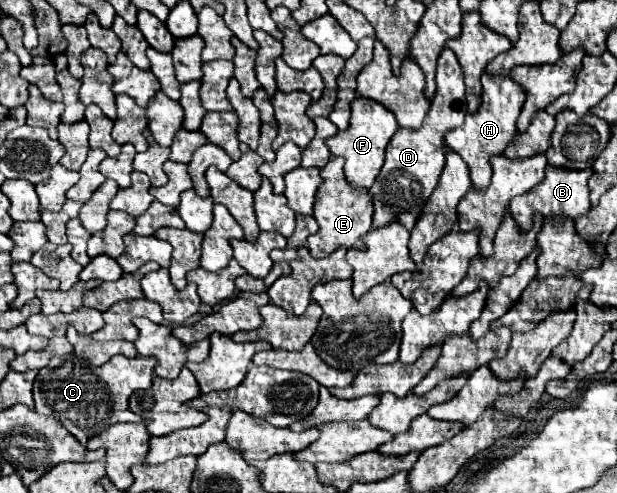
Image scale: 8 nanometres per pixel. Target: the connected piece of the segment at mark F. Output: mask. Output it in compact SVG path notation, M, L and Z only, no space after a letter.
M354 98L352 102L352 118L350 126L344 132L336 132L326 140L326 146L334 156L342 156L346 160L344 174L352 186L372 186L376 176L384 164L384 152L398 128L398 122L390 110L386 110L380 102L370 98Z

